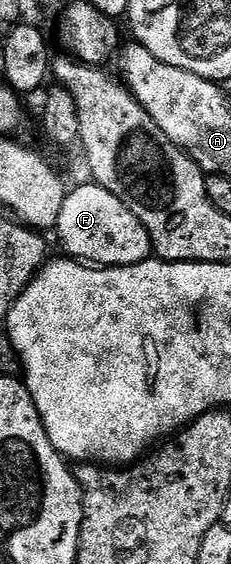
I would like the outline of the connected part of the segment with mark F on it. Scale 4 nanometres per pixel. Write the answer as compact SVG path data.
M96 182L81 184L77 189L70 191L63 202L63 210L59 210L59 222L55 235L61 239L61 244L66 248L70 257L93 266L120 266L122 264L138 264L150 259L153 252L153 243L139 218L127 210L127 206L115 194L108 192L104 186Z

